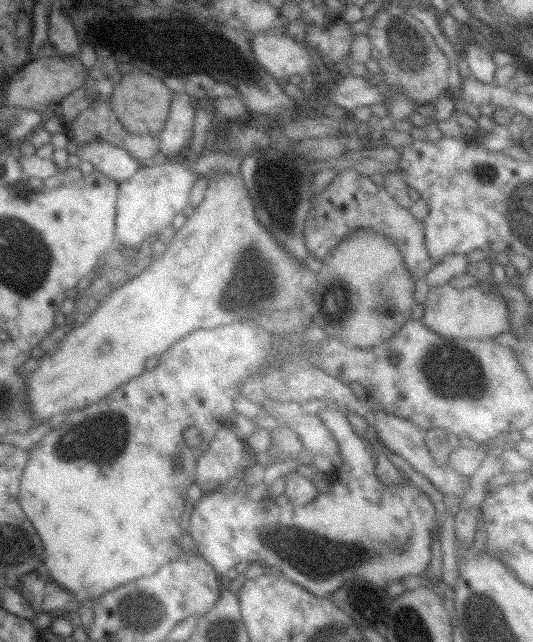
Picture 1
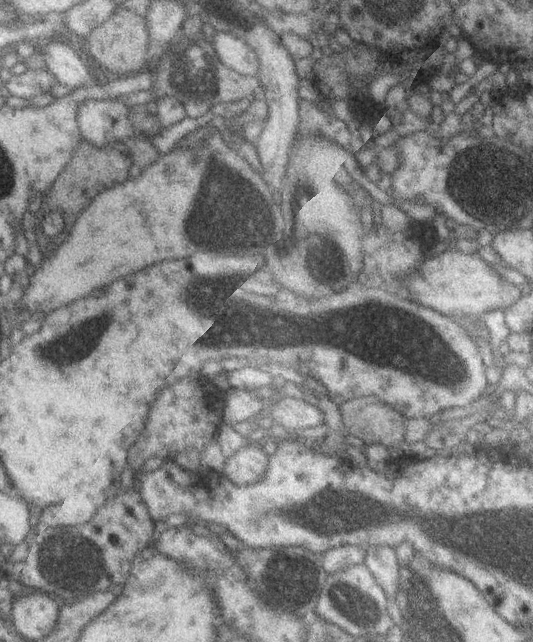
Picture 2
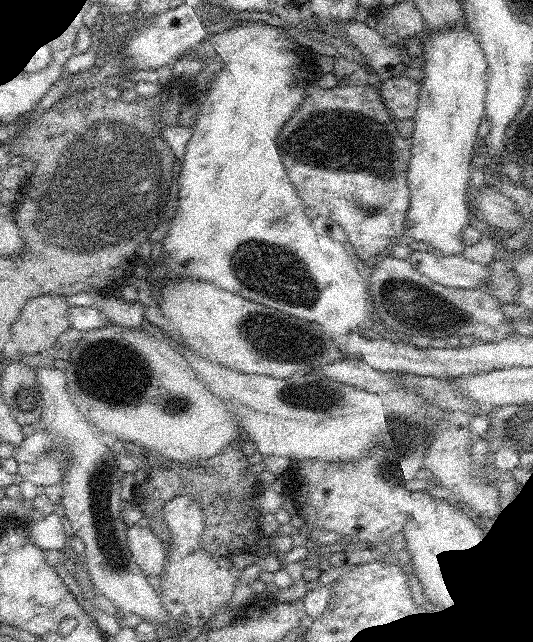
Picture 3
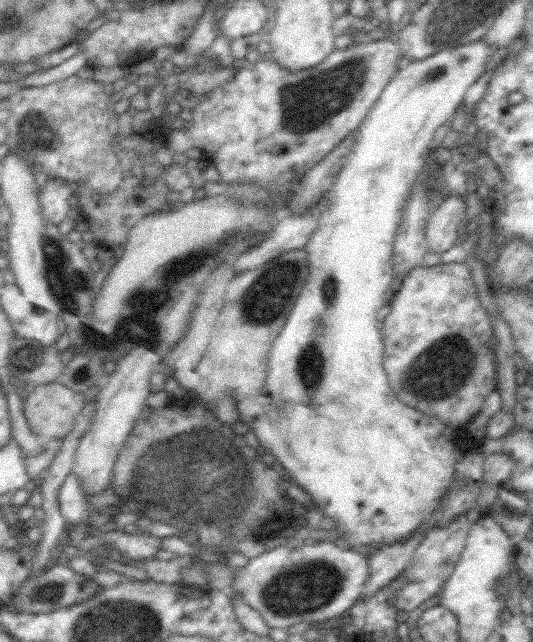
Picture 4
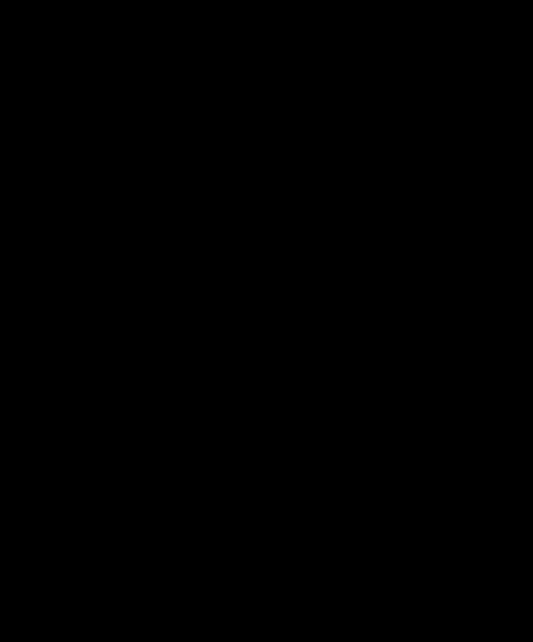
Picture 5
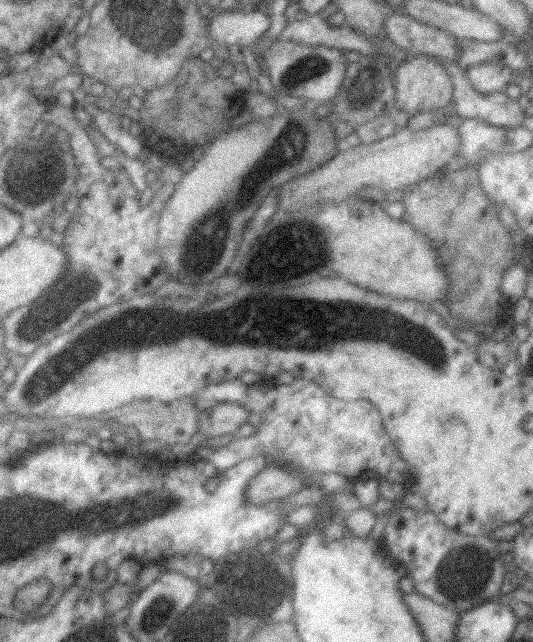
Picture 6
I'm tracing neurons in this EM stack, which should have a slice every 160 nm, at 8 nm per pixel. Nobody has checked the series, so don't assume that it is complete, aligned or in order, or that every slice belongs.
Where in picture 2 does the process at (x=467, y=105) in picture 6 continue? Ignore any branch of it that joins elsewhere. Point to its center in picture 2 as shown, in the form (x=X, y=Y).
(x=35, y=82)

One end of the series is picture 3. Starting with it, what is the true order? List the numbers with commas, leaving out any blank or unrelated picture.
3, 4, 6, 2, 1

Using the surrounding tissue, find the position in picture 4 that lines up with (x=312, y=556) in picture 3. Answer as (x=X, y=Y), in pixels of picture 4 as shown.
(x=192, y=77)

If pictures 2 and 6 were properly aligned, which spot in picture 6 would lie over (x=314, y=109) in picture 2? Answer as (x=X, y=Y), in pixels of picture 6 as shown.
(x=228, y=134)

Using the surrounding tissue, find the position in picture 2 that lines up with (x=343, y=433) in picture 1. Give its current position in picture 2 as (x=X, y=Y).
(x=283, y=394)

